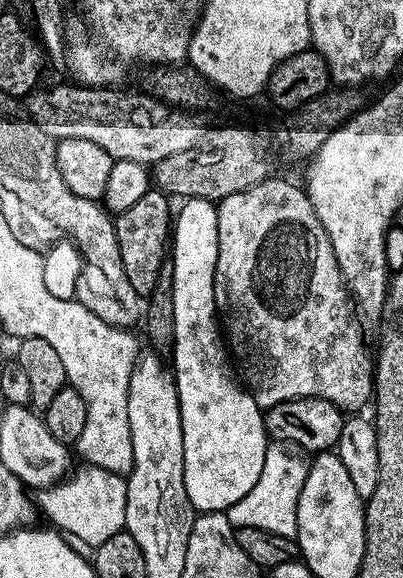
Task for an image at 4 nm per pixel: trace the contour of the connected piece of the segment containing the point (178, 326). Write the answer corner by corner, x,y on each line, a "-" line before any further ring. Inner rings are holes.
186,198
181,201
182,209
177,209
172,220
172,259
175,262
175,273
172,279
172,299
175,303
175,340
172,353
172,371
174,381
178,387
178,405
180,406
180,422
182,423
182,433
184,434
184,490
188,490
188,502
194,507
195,513
203,512
226,512
252,486
256,486
256,478
260,478
260,470
264,470
266,461
266,449
268,447
268,437
266,434
266,417
263,409
259,408
250,393
250,389
245,387
243,381
230,369
232,356
224,343
224,332
220,327
218,319
218,307
214,301
214,271
216,270
216,258
218,257
218,206
215,201
204,198

